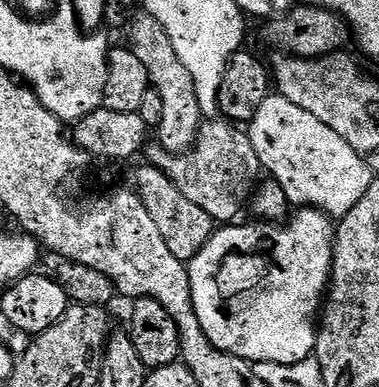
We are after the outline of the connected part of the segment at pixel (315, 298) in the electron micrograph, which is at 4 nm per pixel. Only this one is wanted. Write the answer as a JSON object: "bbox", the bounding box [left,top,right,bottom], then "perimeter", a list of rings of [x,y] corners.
{"bbox":[187,208,337,364],"perimeter":[[[301,208],[296,214],[287,223],[225,224],[213,232],[196,258],[187,262],[194,311],[198,311],[198,323],[202,323],[206,339],[243,361],[296,364],[315,354],[318,318],[332,280],[337,226],[319,209]]]}

